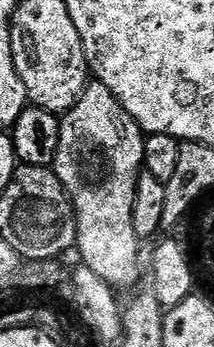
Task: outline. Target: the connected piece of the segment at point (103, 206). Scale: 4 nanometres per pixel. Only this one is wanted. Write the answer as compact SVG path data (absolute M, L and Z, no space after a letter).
M95 80L89 81L84 87L82 96L74 104L74 108L70 108L67 114L60 118L60 135L58 136L58 156L51 164L51 169L55 170L60 183L64 185L64 191L68 194L68 199L72 202L72 208L76 212L76 246L80 250L79 261L83 265L88 266L91 272L94 272L107 282L112 288L118 286L132 286L140 278L140 246L142 239L134 232L134 196L136 195L136 181L140 179L142 167L144 165L144 139L146 135L140 129L138 123L132 119L130 112L126 112L122 108L122 104L118 104L118 100L112 93L107 90L102 83Z

